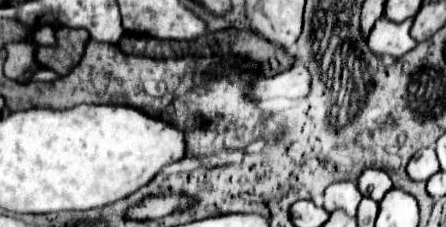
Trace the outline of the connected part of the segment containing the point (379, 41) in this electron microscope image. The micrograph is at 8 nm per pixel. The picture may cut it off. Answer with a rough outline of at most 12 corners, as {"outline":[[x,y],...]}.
{"outline":[[382,16],[368,36],[374,56],[402,58],[416,46],[412,18]]}

